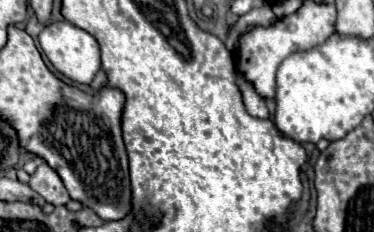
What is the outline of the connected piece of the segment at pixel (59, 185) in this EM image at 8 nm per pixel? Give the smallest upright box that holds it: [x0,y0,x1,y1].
[30,164,70,206]

